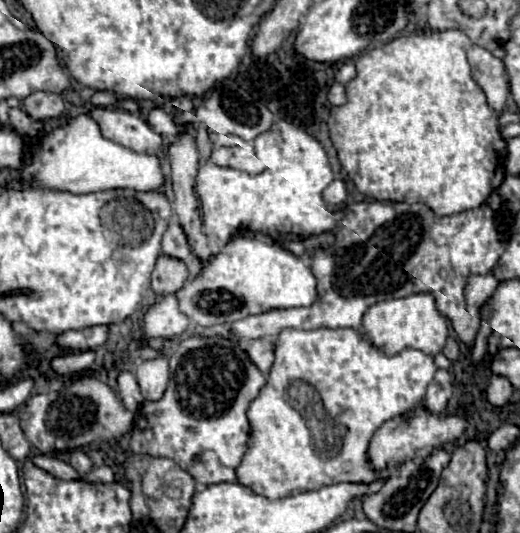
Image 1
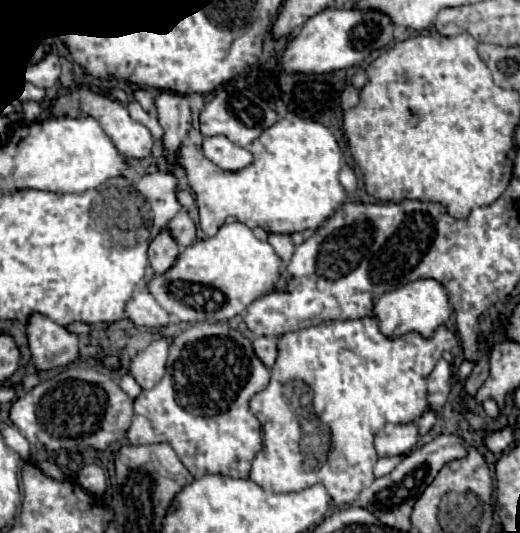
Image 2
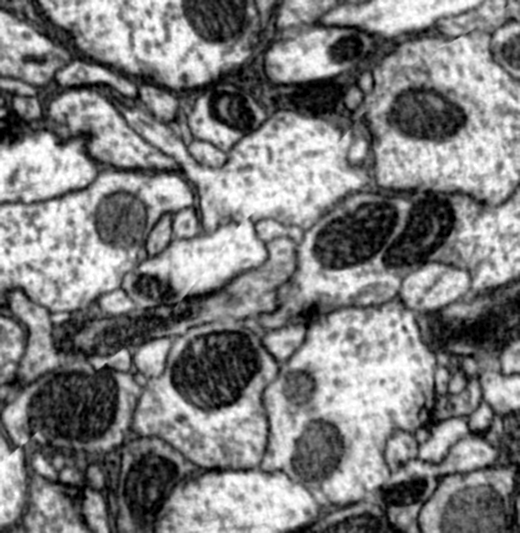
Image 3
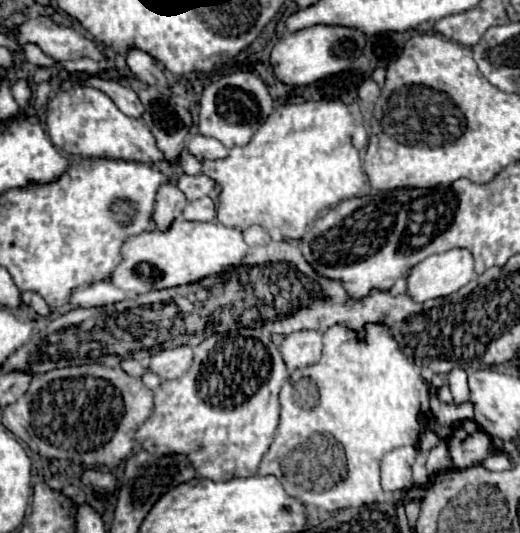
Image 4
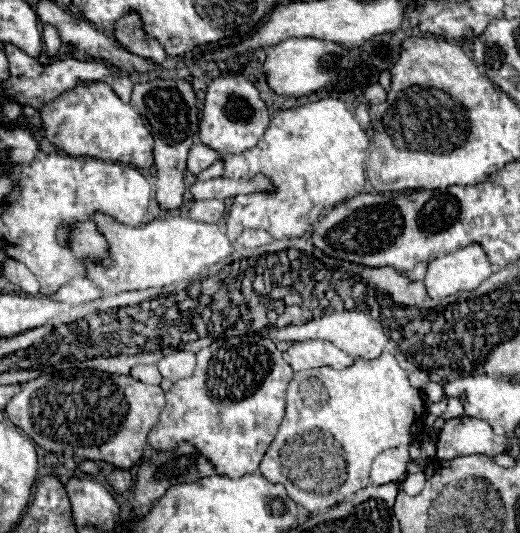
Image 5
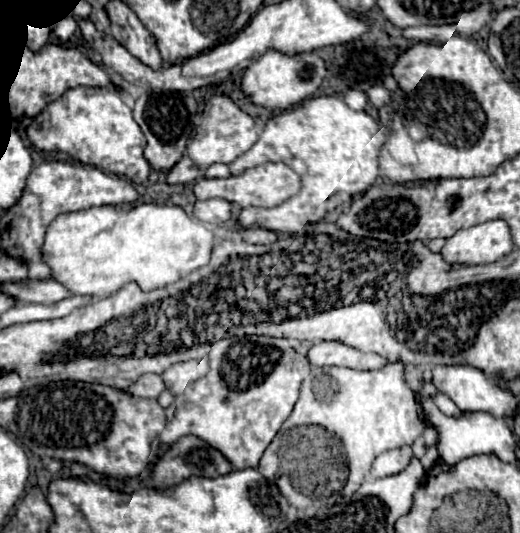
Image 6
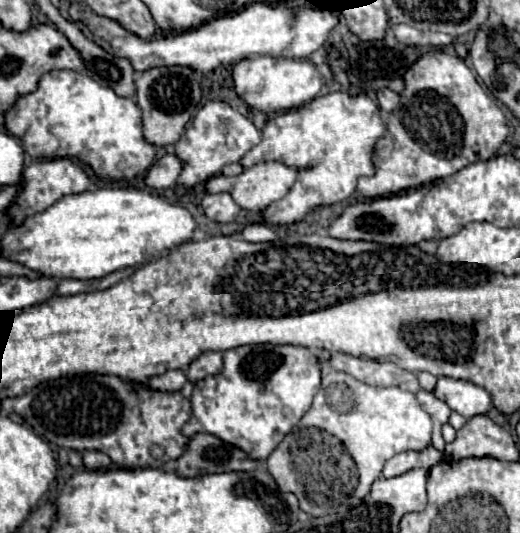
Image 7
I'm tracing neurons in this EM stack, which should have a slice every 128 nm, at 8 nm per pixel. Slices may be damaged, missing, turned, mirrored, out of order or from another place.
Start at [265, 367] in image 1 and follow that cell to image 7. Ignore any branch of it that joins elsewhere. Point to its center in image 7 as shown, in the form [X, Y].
[376, 374]

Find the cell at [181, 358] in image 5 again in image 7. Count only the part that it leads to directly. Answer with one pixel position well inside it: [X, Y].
[211, 363]

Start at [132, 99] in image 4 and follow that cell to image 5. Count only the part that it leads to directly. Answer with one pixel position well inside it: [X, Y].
[31, 84]

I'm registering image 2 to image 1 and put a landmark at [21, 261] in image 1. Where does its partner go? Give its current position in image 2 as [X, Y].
[14, 257]

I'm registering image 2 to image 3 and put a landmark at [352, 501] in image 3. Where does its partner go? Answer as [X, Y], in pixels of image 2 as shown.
[347, 502]

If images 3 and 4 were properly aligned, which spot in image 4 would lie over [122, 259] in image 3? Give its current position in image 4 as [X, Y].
[127, 253]

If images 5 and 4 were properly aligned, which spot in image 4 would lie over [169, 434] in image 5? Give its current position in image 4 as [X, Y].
[167, 434]

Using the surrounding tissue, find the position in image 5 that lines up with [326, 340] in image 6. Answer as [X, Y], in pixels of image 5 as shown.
[318, 347]

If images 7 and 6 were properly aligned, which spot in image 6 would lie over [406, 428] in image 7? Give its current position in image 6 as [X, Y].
[398, 424]

